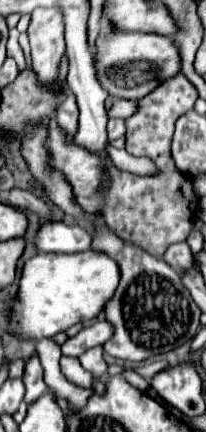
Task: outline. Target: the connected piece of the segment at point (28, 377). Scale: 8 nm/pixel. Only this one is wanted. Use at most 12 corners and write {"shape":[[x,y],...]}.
{"shape":[[36,354],[26,360],[24,402],[40,398],[48,386]]}

